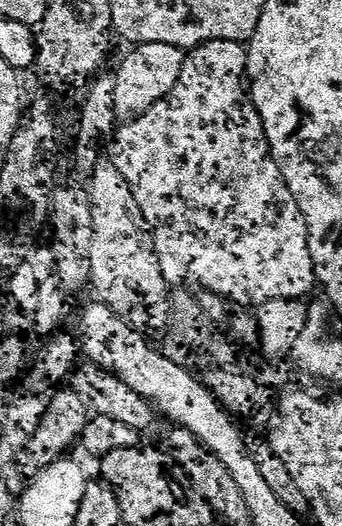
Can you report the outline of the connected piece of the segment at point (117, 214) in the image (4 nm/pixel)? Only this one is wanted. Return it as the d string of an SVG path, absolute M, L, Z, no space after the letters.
M102 160L92 171L88 183L93 213L94 247L90 252L91 289L94 288L97 301L109 307L118 317L135 330L146 332L147 329L163 331L171 317L170 287L162 276L161 266L156 256L152 230L149 222L138 207L133 192L118 168L110 160Z

